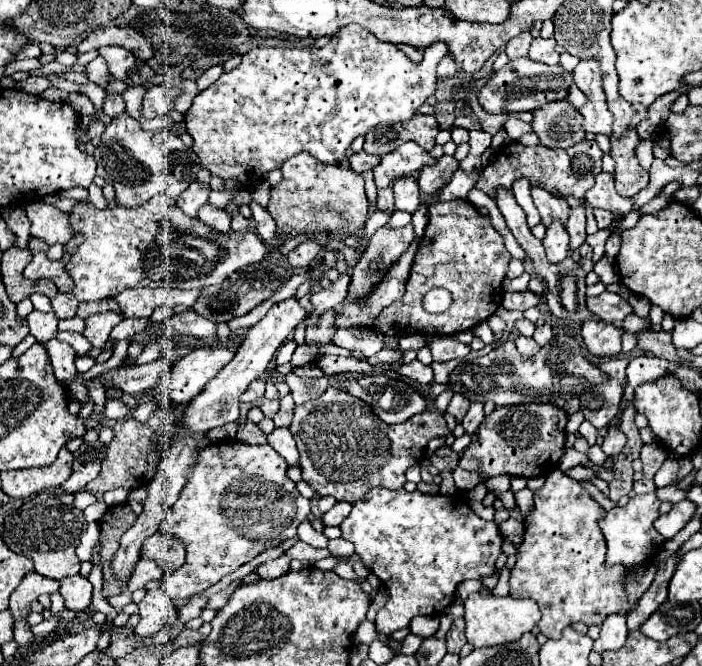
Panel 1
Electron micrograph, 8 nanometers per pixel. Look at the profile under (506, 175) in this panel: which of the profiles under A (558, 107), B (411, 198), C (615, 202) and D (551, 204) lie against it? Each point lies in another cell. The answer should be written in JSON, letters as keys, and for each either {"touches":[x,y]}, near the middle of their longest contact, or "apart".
{"A":{"touches":[562,147]},"B":"apart","C":{"touches":[592,184]},"D":{"touches":[548,190]}}

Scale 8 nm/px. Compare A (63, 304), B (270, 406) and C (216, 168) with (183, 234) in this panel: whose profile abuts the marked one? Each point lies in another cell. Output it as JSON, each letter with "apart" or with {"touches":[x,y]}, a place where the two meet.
{"A":{"touches":[74,296]},"B":"apart","C":"apart"}

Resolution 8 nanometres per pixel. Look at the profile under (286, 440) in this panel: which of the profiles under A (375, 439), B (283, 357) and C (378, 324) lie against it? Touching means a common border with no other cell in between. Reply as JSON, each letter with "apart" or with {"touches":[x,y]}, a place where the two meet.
{"A":{"touches":[295,444]},"B":"apart","C":"apart"}

